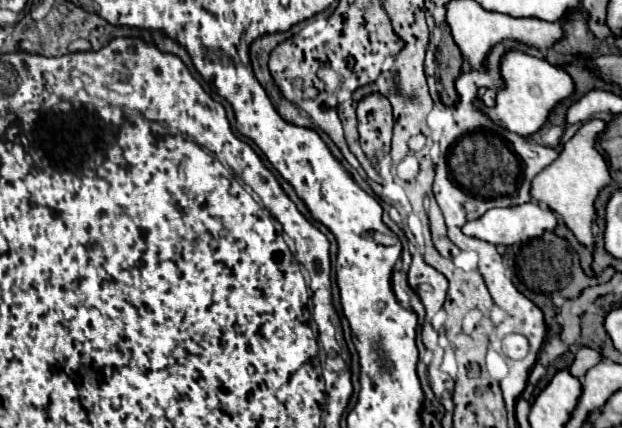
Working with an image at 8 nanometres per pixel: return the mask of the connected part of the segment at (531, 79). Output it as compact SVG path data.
M506 52L502 56L502 78L506 88L498 92L498 100L494 108L482 108L496 124L506 126L508 130L528 138L548 120L548 114L554 106L566 100L574 92L574 80L562 68L552 66L544 58L534 58L524 52Z

